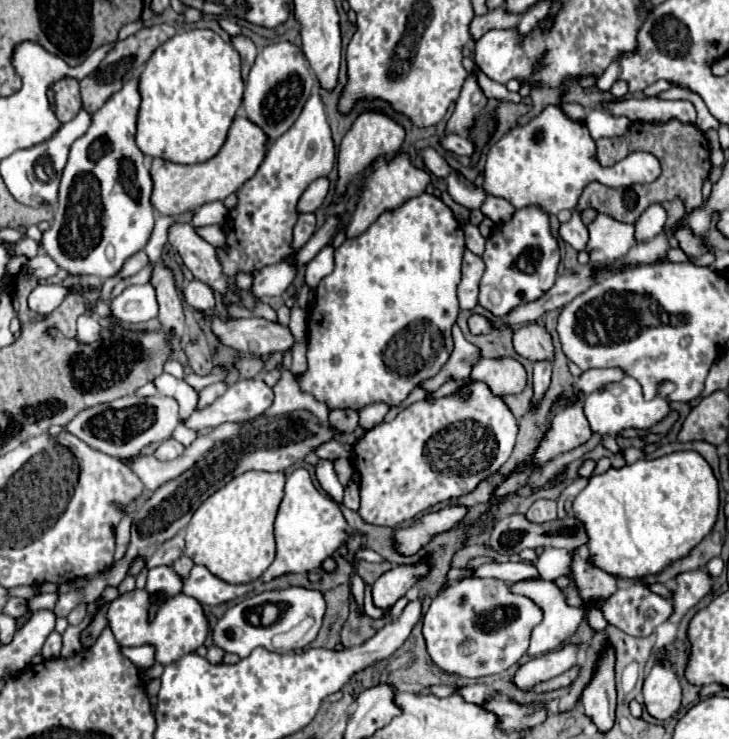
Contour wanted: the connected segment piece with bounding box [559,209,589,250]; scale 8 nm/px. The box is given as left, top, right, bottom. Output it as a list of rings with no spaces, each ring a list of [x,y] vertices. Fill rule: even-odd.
[[[577,209],[572,211],[569,222],[559,224],[559,236],[567,244],[571,244],[575,250],[583,250],[585,248],[589,236],[587,236],[587,228],[585,228],[585,224],[583,224],[583,220],[581,220],[580,213]]]

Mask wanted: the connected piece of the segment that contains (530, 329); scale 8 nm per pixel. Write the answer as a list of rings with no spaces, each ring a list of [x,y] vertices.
[[[539,324],[521,326],[513,336],[513,346],[517,354],[521,354],[531,362],[541,362],[541,360],[553,362],[555,358],[551,334],[547,332],[545,326],[539,326]]]

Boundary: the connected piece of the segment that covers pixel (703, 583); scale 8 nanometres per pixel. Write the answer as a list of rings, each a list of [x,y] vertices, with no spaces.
[[[705,568],[679,574],[677,576],[677,590],[673,596],[675,612],[669,618],[669,622],[679,622],[691,606],[695,606],[703,596],[707,596],[711,592],[711,584],[713,584],[713,578],[707,574]]]

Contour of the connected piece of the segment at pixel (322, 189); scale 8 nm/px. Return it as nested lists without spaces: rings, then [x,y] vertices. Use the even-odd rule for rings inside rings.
[[[323,176],[323,178],[317,178],[317,180],[303,192],[297,210],[299,210],[299,212],[315,212],[315,210],[323,204],[327,192],[329,192],[329,178],[325,178],[325,176]]]

